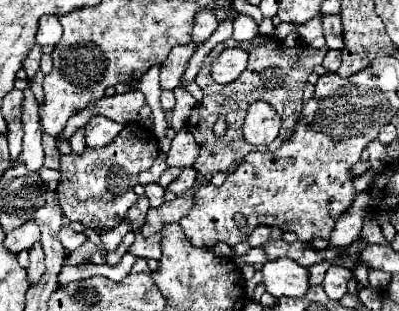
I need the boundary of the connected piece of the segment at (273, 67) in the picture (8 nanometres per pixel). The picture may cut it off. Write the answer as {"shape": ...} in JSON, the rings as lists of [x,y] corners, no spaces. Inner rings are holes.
{"shape":[[[257,35],[255,39],[245,41],[245,43],[237,43],[235,39],[227,39],[223,43],[225,45],[231,43],[231,47],[241,47],[243,51],[247,51],[249,53],[247,67],[235,81],[231,81],[227,85],[219,85],[211,77],[211,63],[215,63],[215,59],[223,53],[223,45],[217,45],[207,55],[207,59],[203,61],[201,71],[195,77],[195,83],[203,91],[203,101],[193,107],[193,111],[189,115],[189,121],[187,121],[187,129],[193,133],[193,137],[195,137],[195,141],[199,145],[207,145],[207,147],[215,145],[219,139],[213,133],[213,125],[215,125],[215,121],[219,117],[225,117],[227,127],[231,129],[229,135],[241,133],[241,121],[245,119],[247,107],[251,103],[255,103],[255,101],[267,101],[277,111],[277,115],[281,117],[281,131],[279,131],[279,137],[269,147],[263,147],[263,149],[275,151],[293,133],[293,127],[295,127],[295,123],[297,123],[297,119],[301,115],[303,87],[307,83],[309,73],[313,73],[313,67],[321,65],[321,61],[323,61],[323,57],[327,53],[327,47],[323,47],[323,49],[313,49],[313,47],[307,47],[307,45],[285,47],[281,41],[277,41],[273,37],[261,37],[261,35]]]}

